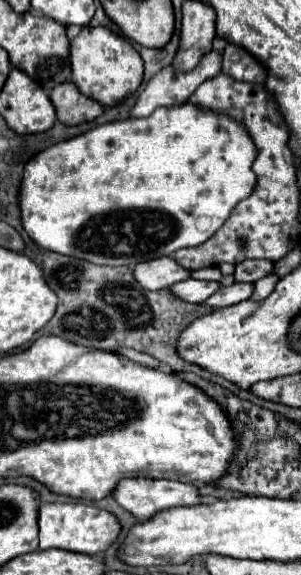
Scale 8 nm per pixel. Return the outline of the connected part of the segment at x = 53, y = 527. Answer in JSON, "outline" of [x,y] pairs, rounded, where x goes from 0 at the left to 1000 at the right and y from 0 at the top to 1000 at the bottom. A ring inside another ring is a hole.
{"outline":[[[272,873],[133,877],[126,915],[133,915],[133,950],[126,950],[133,957],[199,953],[199,957],[266,960],[266,963],[299,963],[299,967],[346,960],[399,929],[399,911],[365,890],[312,883],[312,880],[286,880]]]}

